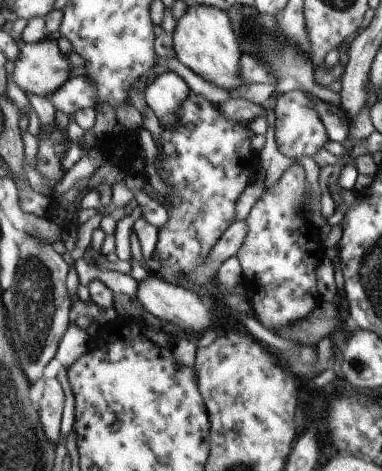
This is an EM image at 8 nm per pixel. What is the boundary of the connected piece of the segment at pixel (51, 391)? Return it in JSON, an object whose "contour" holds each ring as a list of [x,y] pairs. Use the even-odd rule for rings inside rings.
{"contour":[[[55,378],[46,380],[39,413],[42,426],[53,445],[56,445],[62,437],[60,421],[64,415],[64,401],[66,401],[66,393],[62,383]]]}

